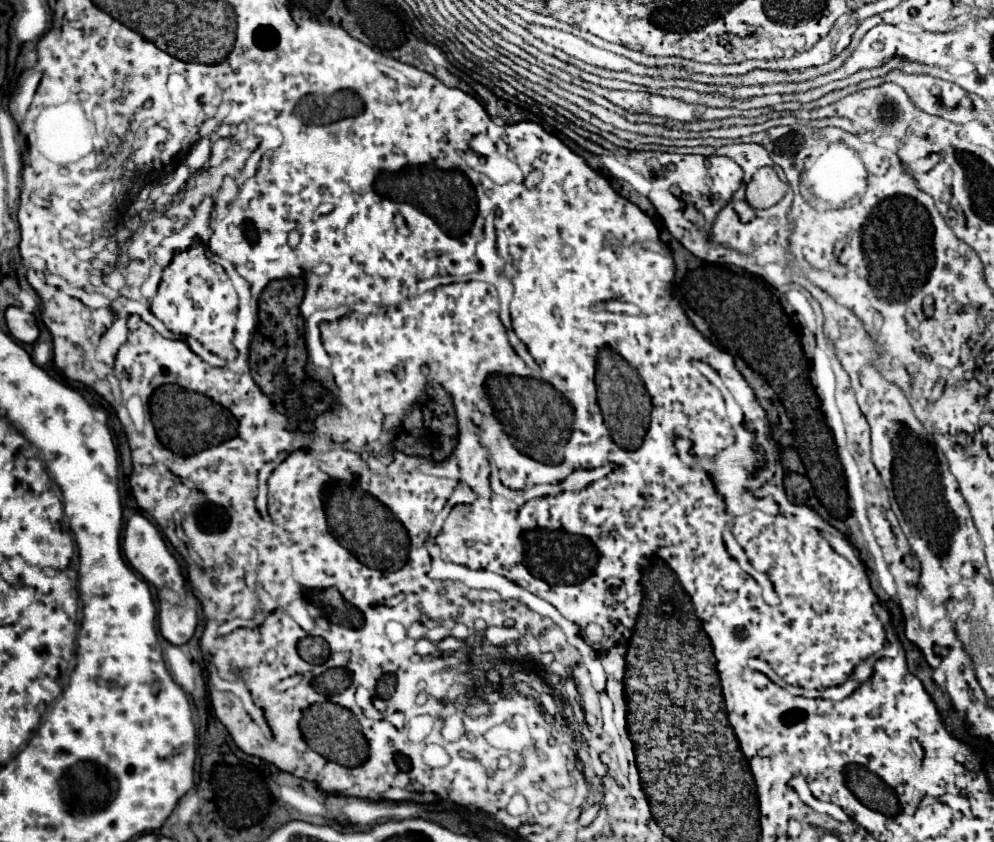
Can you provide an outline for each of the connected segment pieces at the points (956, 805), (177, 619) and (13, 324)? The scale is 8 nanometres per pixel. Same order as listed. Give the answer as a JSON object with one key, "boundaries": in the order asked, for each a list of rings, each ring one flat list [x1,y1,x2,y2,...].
{"boundaries":[[[945,794,942,796,942,802,948,804,957,811,961,811,966,817,973,817,969,808,969,802,962,795]],[[159,605,158,611,160,633,170,644,182,646,192,638,198,624,194,610,179,609,174,605]],[[10,306,6,310,6,324,8,324,10,334,22,344,32,344,40,334,34,314,28,314,16,306]]]}

